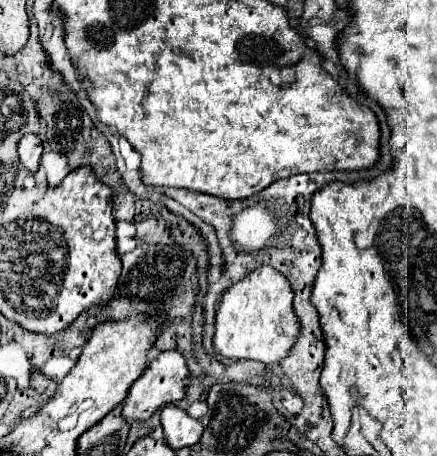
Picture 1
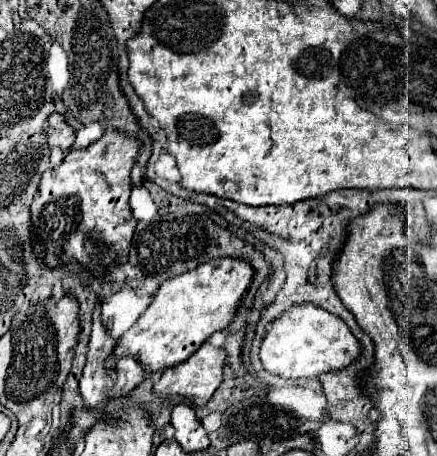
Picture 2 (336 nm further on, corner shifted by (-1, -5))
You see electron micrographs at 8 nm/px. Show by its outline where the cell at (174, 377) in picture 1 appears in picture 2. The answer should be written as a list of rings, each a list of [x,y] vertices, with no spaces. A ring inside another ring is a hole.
[[[204,342],[188,360],[184,360],[178,366],[172,366],[170,370],[164,370],[160,374],[160,378],[156,380],[156,384],[152,386],[152,394],[156,394],[156,396],[180,394],[180,396],[192,400],[194,406],[204,406],[222,382],[222,376],[224,376],[222,368],[224,368],[224,350],[210,346],[210,342]]]

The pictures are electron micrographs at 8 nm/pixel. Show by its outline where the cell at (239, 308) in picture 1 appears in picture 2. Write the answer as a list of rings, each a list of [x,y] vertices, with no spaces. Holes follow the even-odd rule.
[[[312,302],[286,308],[264,334],[260,344],[260,362],[264,370],[280,378],[314,378],[322,372],[334,372],[350,364],[360,354],[360,344],[350,328],[334,314]]]

